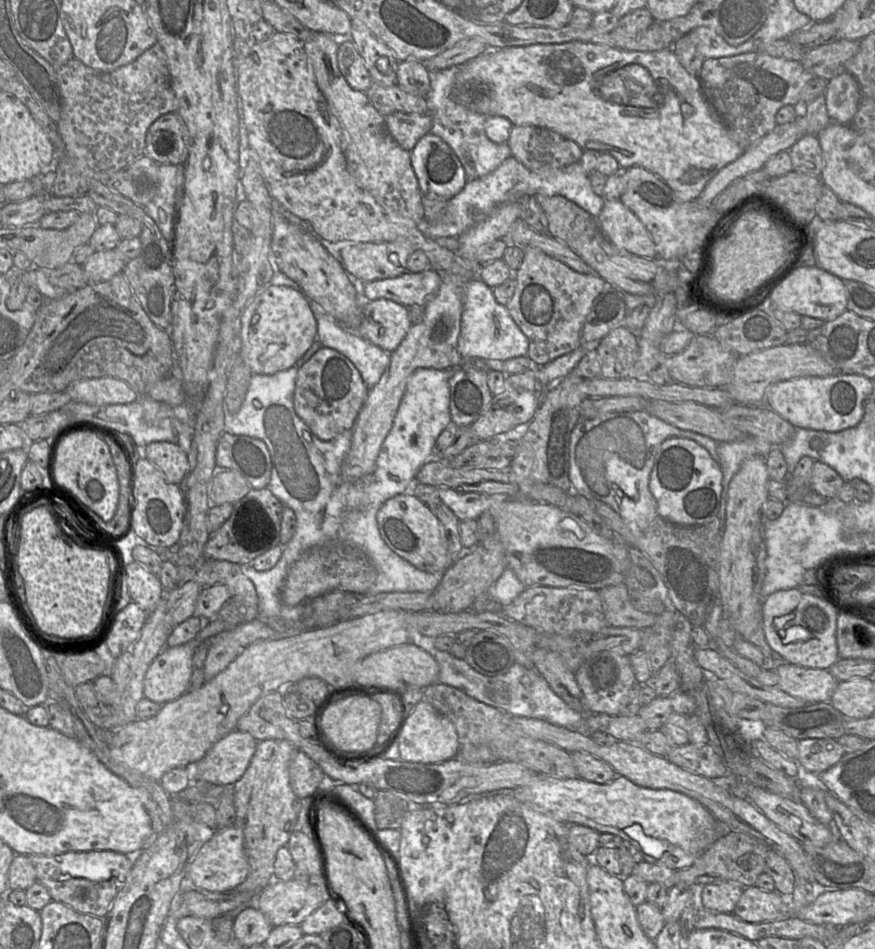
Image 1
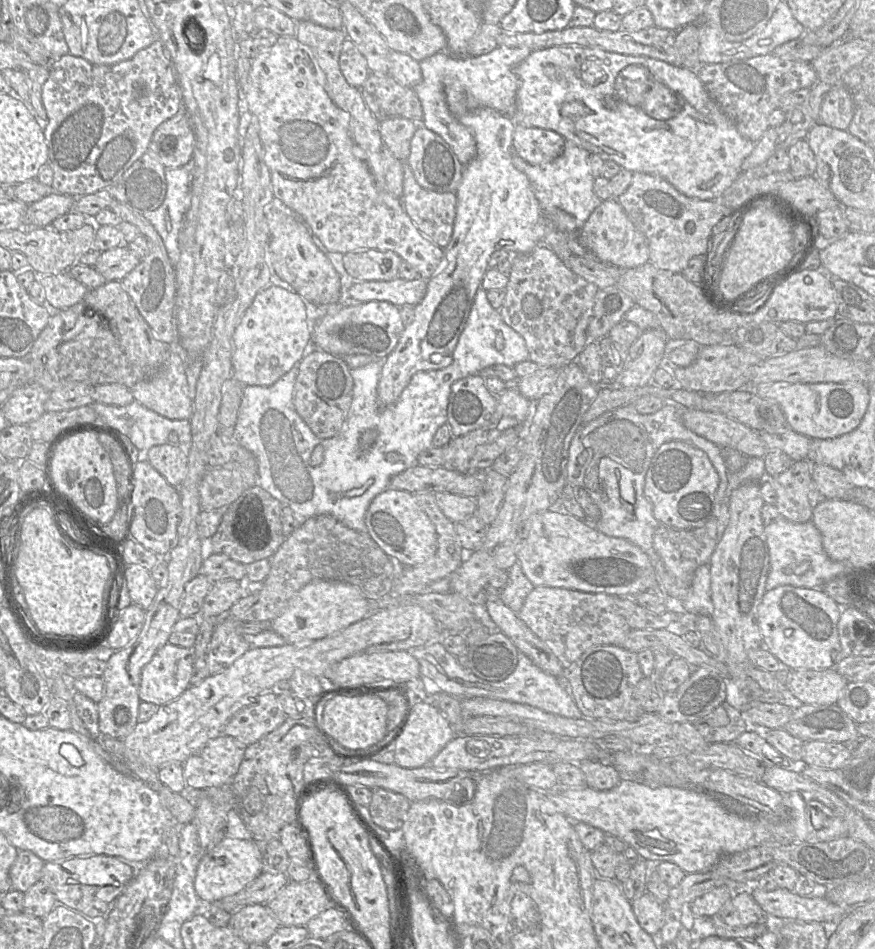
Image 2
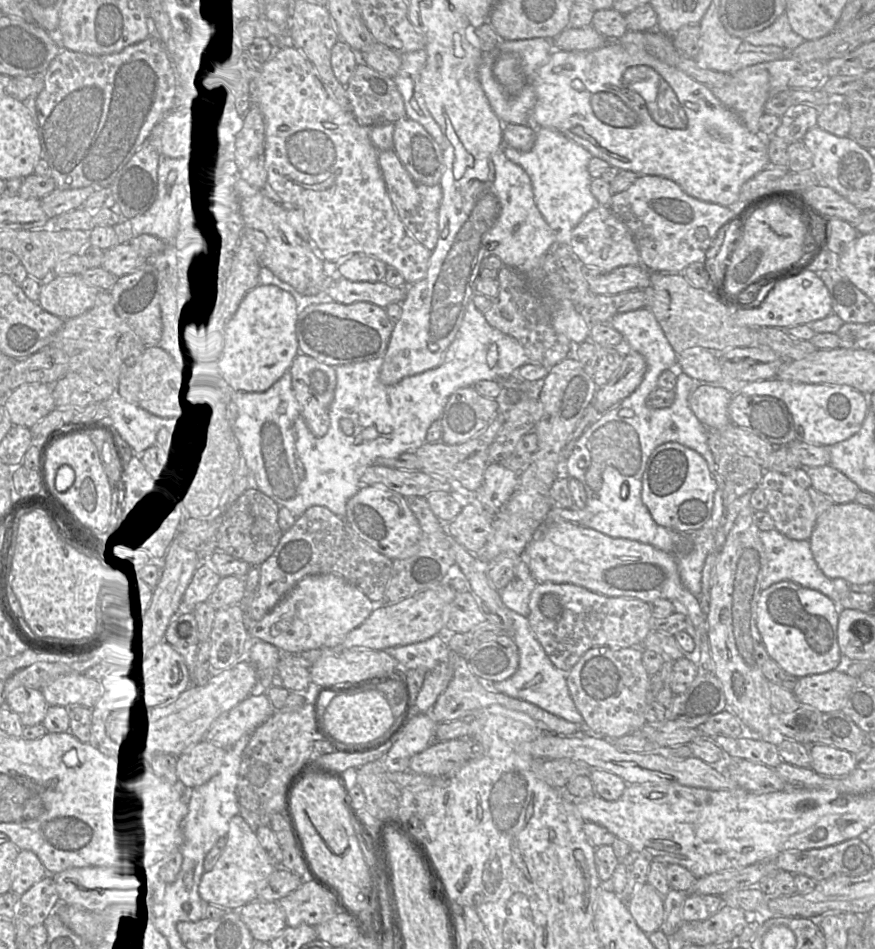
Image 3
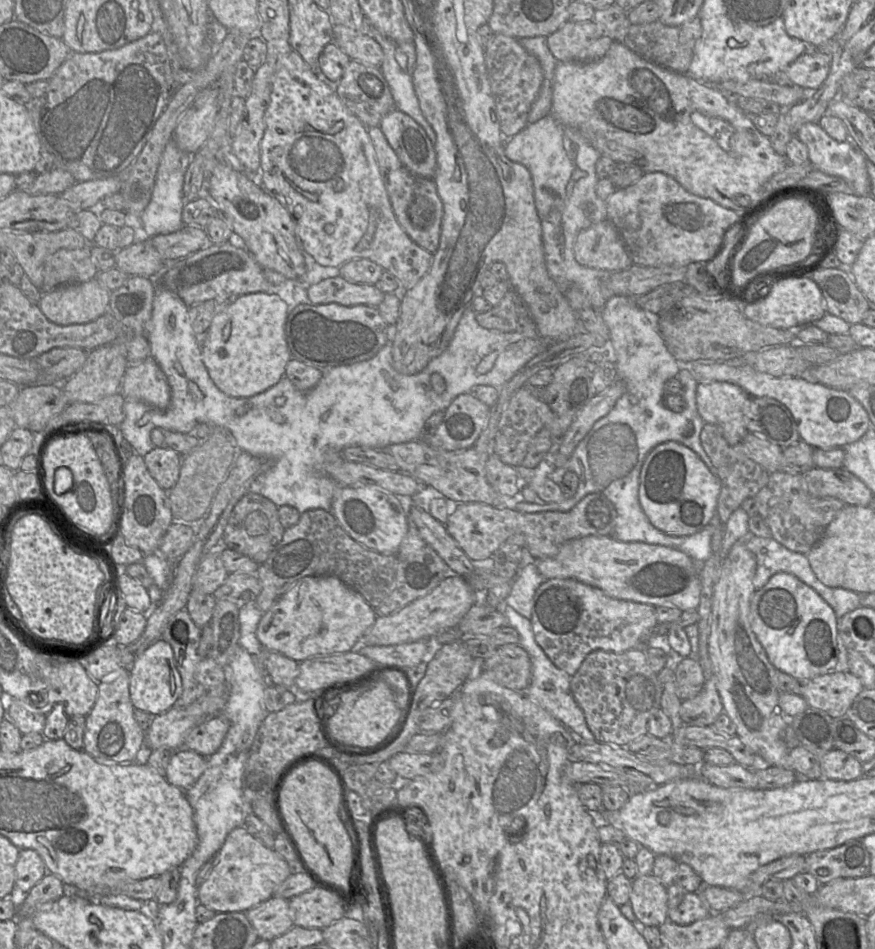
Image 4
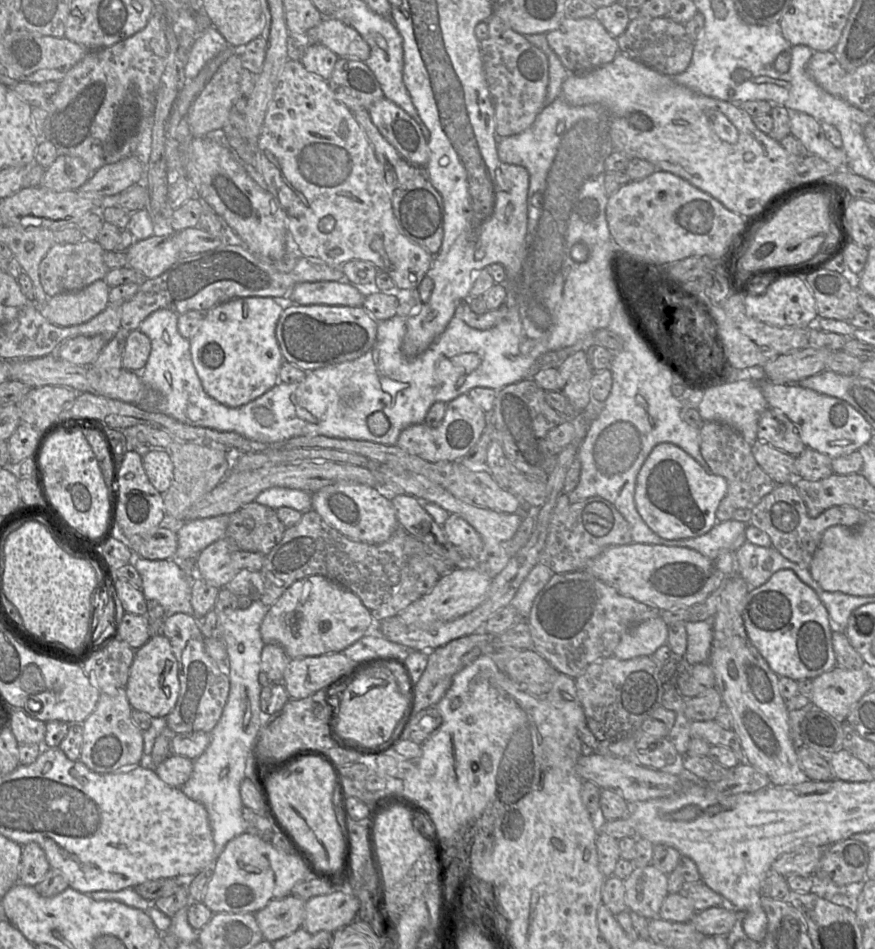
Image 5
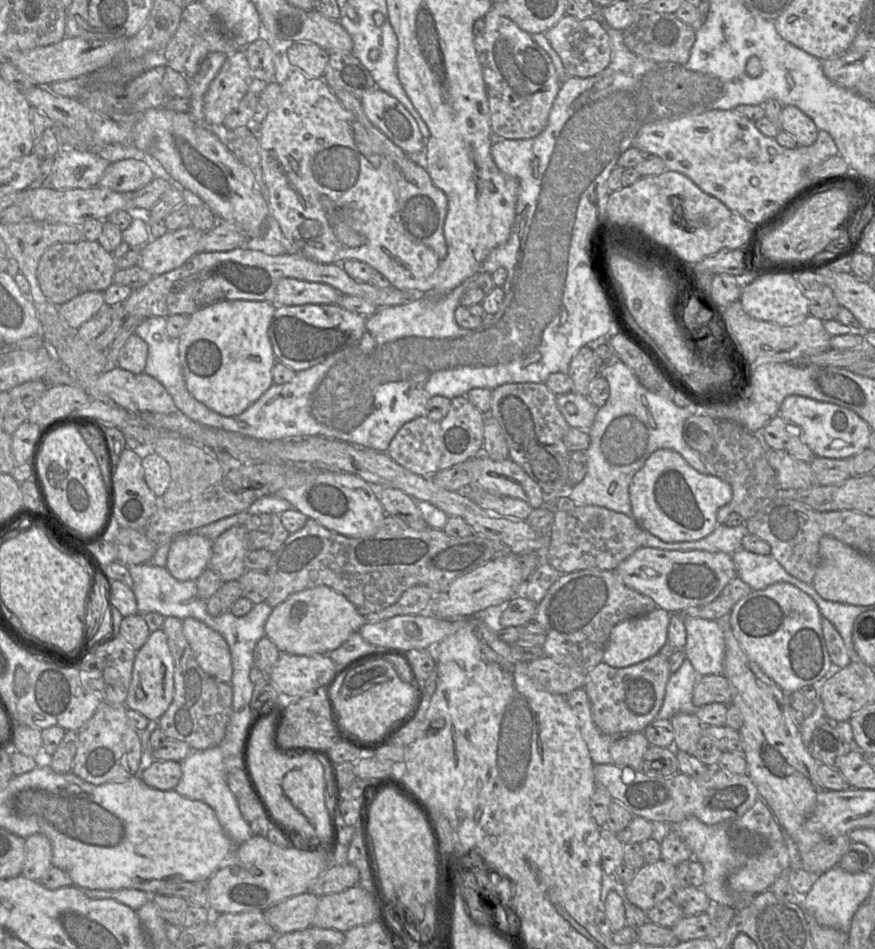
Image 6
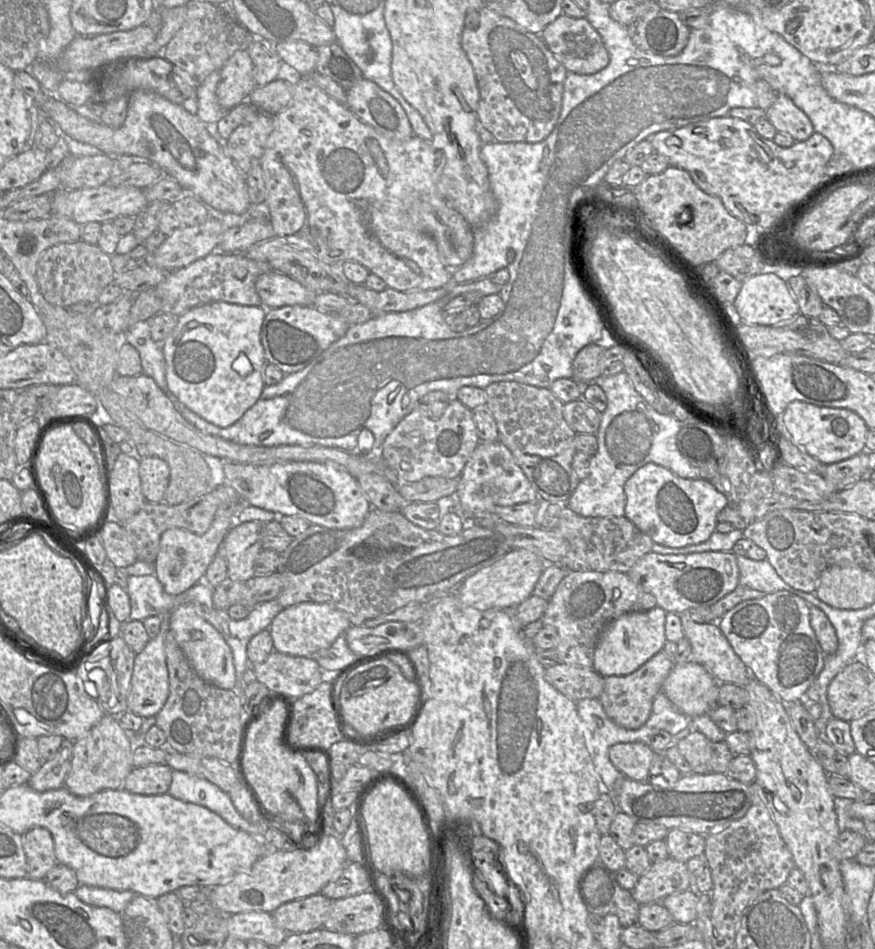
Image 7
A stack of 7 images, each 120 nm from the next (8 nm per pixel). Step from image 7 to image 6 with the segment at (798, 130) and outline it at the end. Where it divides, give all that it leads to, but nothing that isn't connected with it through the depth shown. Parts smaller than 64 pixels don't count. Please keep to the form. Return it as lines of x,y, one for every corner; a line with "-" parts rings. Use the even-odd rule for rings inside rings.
786,105
781,112
782,131
791,134
798,146
812,145
818,135
818,129
813,120
797,107

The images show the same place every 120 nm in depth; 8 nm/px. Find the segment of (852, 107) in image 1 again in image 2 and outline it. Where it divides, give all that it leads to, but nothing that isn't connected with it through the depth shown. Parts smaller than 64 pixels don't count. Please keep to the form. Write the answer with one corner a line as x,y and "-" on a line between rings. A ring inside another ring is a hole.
841,83
833,85
821,104
818,122
847,130
853,115
854,102
850,92

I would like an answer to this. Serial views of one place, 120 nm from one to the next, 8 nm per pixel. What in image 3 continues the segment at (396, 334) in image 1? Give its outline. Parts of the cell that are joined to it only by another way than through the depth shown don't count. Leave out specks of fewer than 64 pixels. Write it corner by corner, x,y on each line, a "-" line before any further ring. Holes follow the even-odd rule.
370,302
309,305
300,308
296,322
299,352
332,367
384,356
393,329
385,308

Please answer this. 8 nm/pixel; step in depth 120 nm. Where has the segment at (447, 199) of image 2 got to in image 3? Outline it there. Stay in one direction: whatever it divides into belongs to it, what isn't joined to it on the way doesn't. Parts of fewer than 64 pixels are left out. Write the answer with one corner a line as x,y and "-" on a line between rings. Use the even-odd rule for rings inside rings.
393,149
378,152
378,163
386,184
387,192
395,210
410,235
430,251
437,245
439,237
439,208
442,201
441,186
417,183

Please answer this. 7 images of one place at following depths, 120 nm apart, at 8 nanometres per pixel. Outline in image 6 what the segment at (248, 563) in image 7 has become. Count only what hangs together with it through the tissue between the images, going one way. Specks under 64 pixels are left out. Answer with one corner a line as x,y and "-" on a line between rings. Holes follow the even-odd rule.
235,525
213,541
208,568
215,571
223,582
238,580
245,572
244,559
249,552
248,535
244,525

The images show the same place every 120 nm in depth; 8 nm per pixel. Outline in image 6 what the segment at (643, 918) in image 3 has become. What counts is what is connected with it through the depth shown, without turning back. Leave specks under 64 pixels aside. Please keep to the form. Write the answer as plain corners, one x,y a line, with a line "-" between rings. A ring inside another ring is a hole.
661,859
654,863
645,863
624,887
628,900
644,912
672,898
675,891
676,866

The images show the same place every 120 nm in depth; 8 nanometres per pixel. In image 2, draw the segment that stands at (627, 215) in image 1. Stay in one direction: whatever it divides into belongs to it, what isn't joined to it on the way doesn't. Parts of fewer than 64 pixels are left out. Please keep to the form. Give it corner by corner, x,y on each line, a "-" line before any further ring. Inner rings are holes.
616,198
603,200
579,228
583,245
598,260
619,269
629,269
648,262
649,251
643,234
634,226

